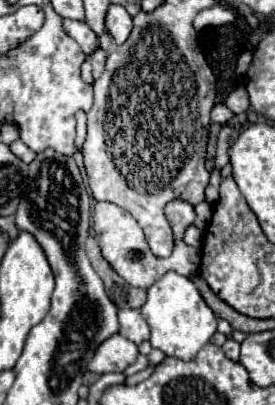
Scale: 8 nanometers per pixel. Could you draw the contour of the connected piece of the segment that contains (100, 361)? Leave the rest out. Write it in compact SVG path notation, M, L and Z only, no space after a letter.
M117 333L117 335L111 335L109 339L105 339L97 347L87 369L91 373L99 373L99 375L111 373L111 371L125 371L125 367L131 365L137 359L137 355L139 355L137 345L129 343L129 339L125 339Z

